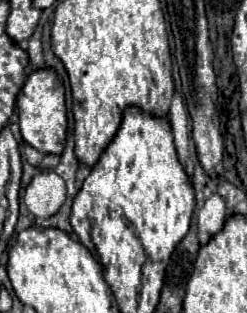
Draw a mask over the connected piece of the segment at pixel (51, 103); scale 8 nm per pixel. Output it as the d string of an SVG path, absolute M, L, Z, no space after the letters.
M38 69L32 71L22 85L18 99L18 119L20 119L20 133L24 143L30 147L38 149L40 153L56 153L60 155L64 151L64 141L66 141L66 129L68 129L68 119L66 119L66 103L64 103L64 83L52 69Z

